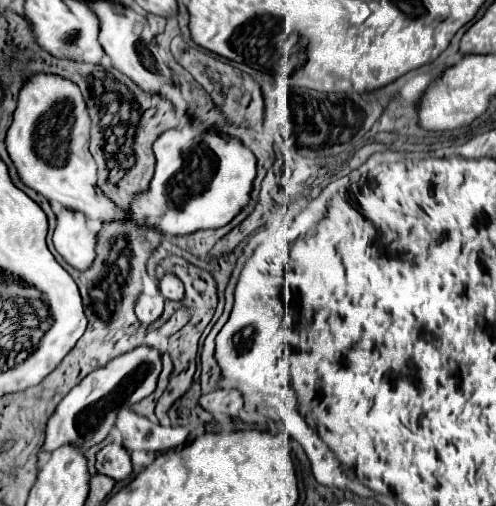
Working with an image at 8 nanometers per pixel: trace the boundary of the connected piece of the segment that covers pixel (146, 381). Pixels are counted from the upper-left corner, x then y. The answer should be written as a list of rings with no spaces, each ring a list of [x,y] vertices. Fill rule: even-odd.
[[[140,346],[132,352],[126,352],[106,366],[90,372],[78,386],[74,386],[58,404],[56,412],[52,414],[48,428],[46,428],[46,442],[42,452],[52,452],[62,444],[78,444],[82,448],[92,448],[94,444],[102,442],[108,432],[114,428],[116,412],[124,406],[134,406],[142,398],[154,392],[158,374],[162,370],[160,354],[154,348]]]

